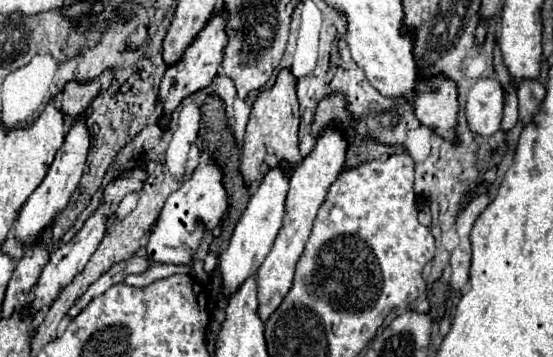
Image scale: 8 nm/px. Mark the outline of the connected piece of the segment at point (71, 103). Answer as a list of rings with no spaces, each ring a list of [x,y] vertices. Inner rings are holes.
[[[104,72],[104,76],[100,76],[100,80],[94,80],[92,84],[68,84],[68,88],[64,88],[62,92],[62,112],[68,118],[80,118],[88,106],[92,104],[92,100],[104,92],[112,82],[112,72]]]

